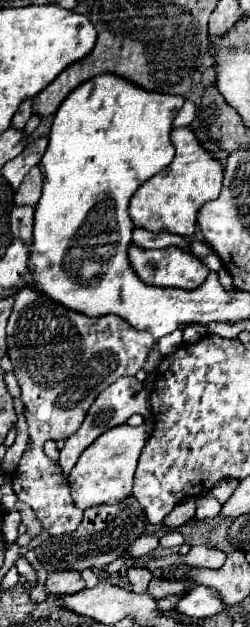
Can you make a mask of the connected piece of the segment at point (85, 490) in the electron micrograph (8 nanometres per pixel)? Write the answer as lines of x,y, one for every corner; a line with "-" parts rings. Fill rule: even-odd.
121,424
121,428
113,428
113,432
105,432
97,444
91,444
73,466
73,472
69,474
71,482
71,494
77,508
87,510
91,506
99,504
115,504
131,494
133,486
133,474
139,462
139,454
147,442
147,432
143,426
129,426

